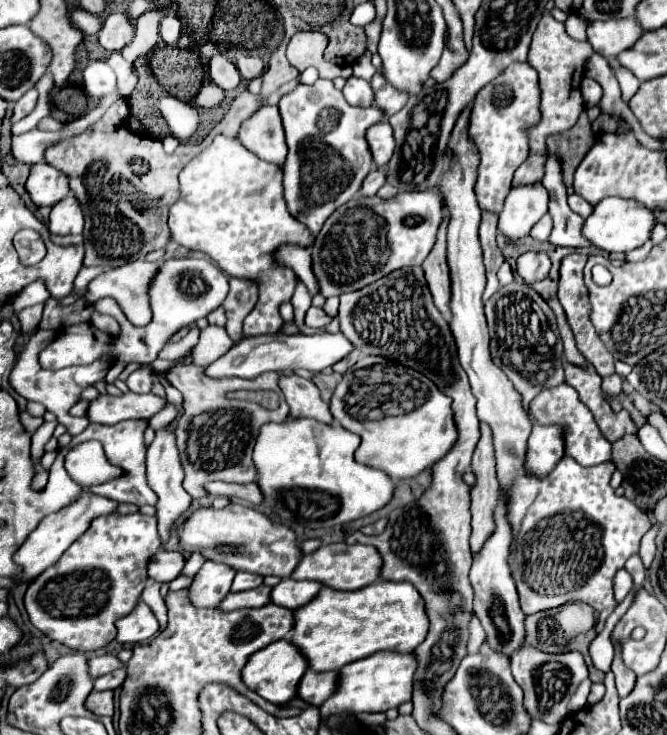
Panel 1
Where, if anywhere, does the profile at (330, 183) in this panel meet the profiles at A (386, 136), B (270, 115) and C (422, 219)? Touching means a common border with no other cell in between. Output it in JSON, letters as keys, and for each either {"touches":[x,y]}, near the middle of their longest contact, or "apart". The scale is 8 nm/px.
{"A":{"touches":[366,141]},"B":{"touches":[284,134]},"C":{"touches":[333,212]}}

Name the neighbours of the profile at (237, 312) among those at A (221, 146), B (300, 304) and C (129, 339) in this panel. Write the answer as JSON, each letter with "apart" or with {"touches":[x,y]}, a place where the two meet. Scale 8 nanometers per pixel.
{"A":{"touches":[255,302]},"B":"apart","C":{"touches":[227,292]}}

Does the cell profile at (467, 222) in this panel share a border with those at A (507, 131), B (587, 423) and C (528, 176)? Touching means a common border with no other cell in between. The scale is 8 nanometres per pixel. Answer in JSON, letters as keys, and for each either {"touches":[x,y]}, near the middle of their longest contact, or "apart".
{"A":{"touches":[478,160]},"B":{"touches":[582,465]},"C":"apart"}

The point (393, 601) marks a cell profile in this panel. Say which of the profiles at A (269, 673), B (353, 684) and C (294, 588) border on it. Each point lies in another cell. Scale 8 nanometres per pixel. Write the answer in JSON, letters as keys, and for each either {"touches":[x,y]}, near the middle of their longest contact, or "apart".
{"A":{"touches":[299,652]},"B":{"touches":[373,654]},"C":{"touches":[308,601]}}

